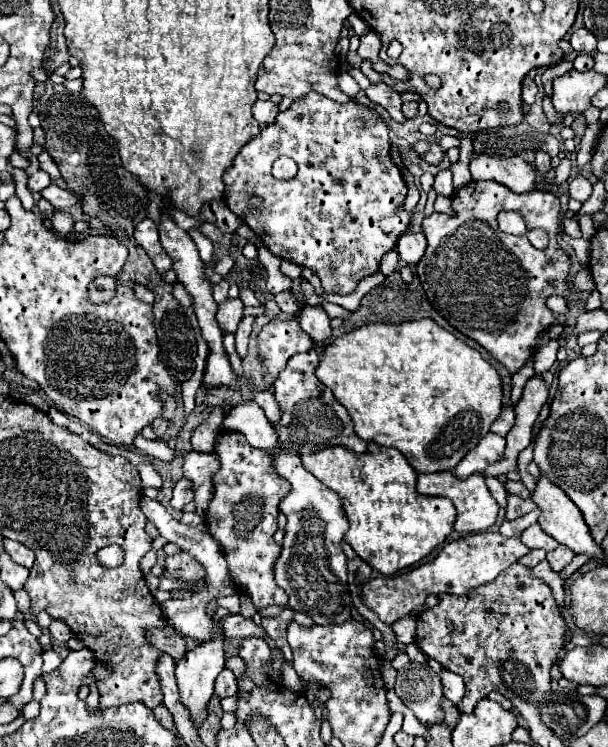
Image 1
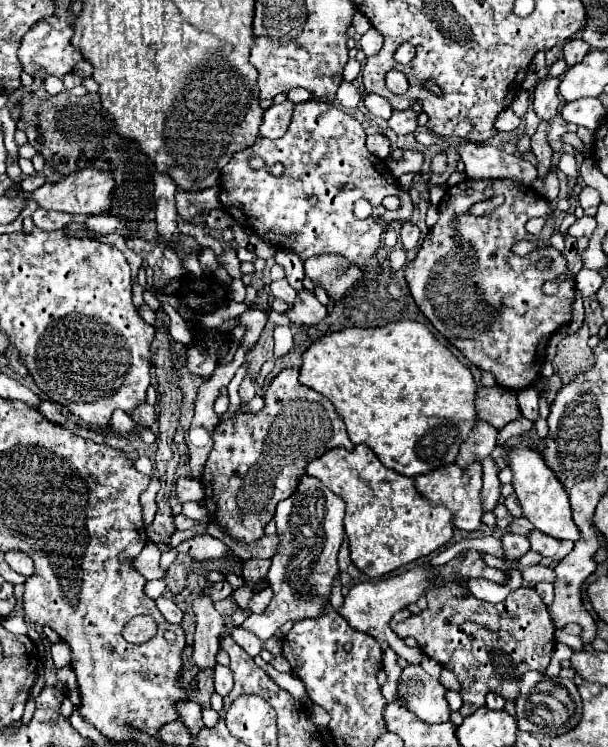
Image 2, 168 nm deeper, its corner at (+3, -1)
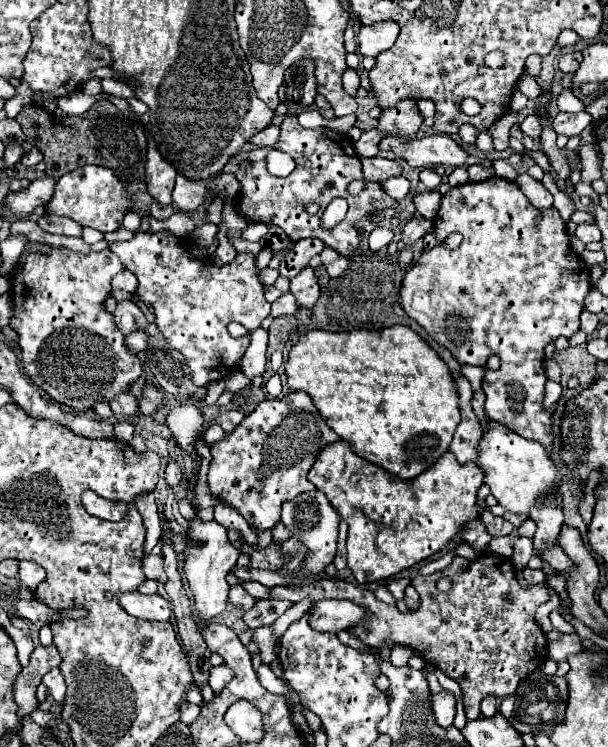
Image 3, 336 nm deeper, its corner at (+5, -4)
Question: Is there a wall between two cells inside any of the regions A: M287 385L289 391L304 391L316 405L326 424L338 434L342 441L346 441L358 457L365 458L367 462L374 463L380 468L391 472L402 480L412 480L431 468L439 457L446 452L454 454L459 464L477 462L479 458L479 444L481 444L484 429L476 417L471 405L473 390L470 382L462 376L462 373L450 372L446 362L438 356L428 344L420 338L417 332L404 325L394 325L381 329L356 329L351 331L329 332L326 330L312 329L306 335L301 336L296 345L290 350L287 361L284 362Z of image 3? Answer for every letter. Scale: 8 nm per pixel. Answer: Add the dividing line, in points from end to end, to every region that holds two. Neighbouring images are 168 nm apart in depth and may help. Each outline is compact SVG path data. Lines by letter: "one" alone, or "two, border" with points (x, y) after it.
A: two, border (451, 372), (458, 392), (460, 418), (453, 431), (449, 450)

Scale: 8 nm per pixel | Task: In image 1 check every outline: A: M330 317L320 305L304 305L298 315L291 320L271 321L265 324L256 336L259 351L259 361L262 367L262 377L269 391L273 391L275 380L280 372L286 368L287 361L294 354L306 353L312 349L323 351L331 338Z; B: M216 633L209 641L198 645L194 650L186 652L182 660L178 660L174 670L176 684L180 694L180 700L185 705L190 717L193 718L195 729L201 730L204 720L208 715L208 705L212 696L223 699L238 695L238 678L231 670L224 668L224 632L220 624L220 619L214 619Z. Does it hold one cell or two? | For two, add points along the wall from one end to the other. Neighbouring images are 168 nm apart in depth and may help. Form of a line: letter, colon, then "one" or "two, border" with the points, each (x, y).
A: two, border (298, 315), (299, 326), (310, 337), (314, 348)
B: two, border (224, 668), (214, 679), (214, 694)

